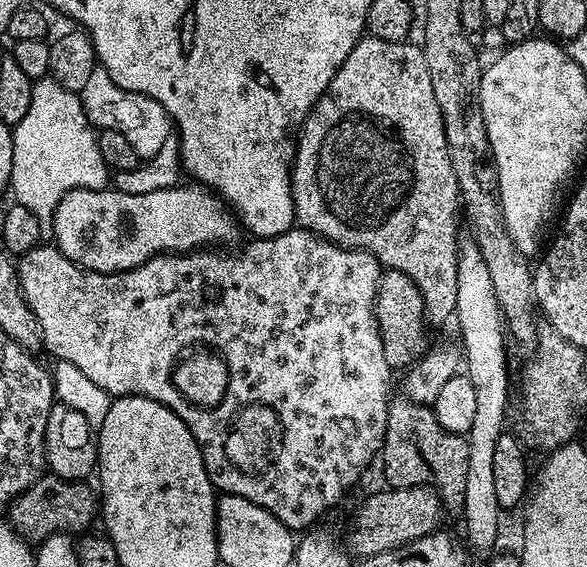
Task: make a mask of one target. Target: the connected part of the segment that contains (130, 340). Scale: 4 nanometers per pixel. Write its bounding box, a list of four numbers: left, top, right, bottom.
[16,226,392,530]

